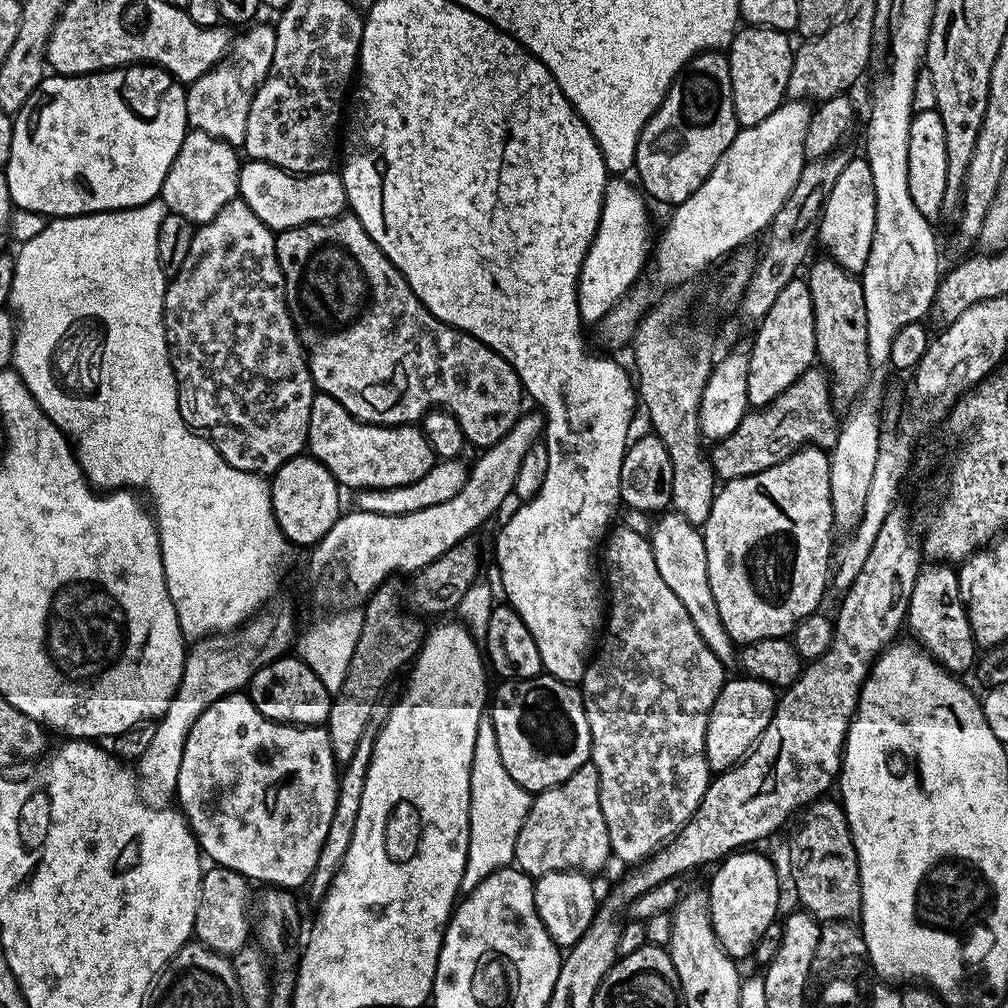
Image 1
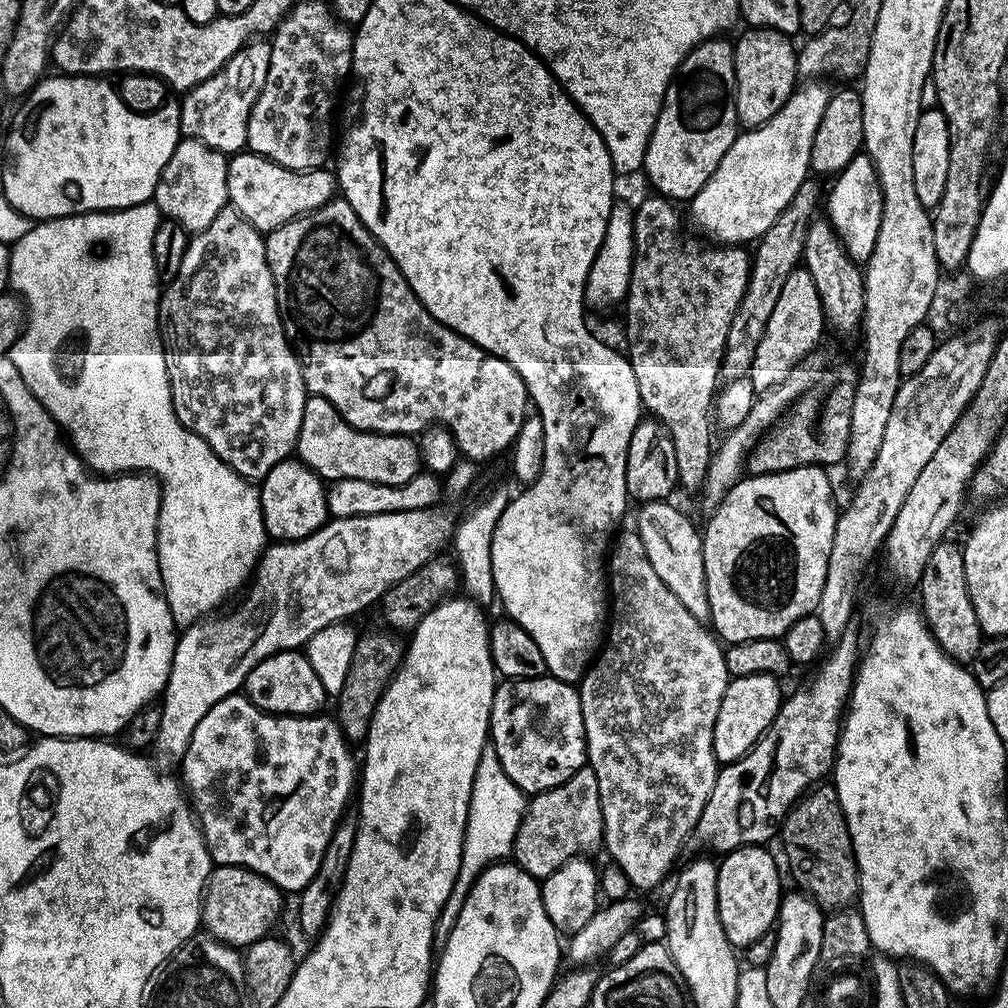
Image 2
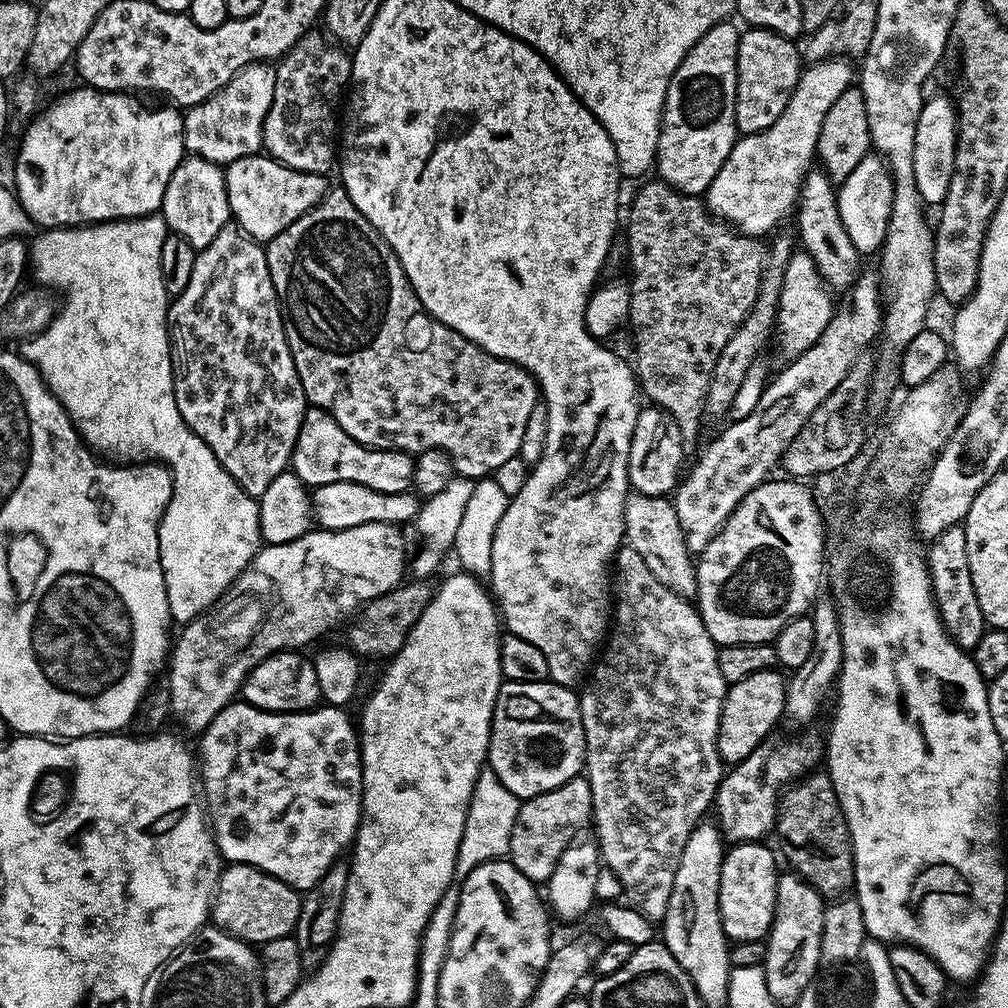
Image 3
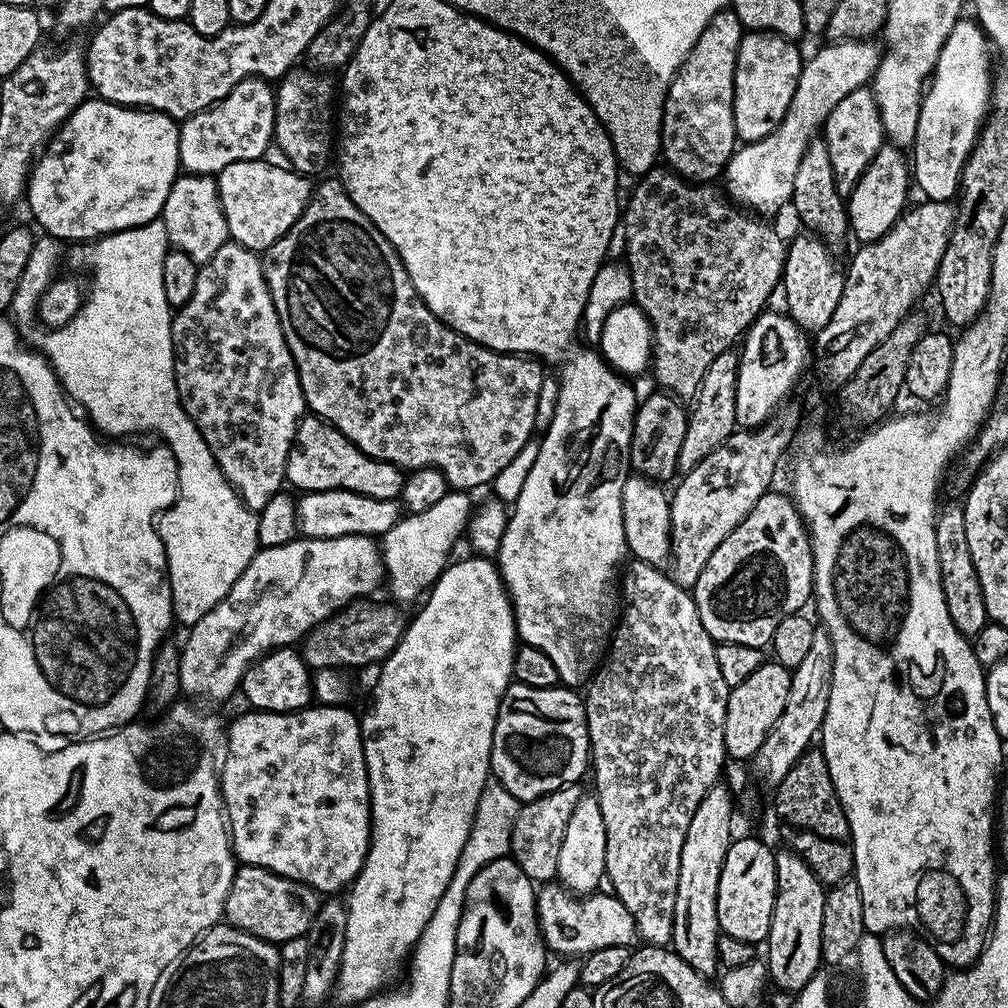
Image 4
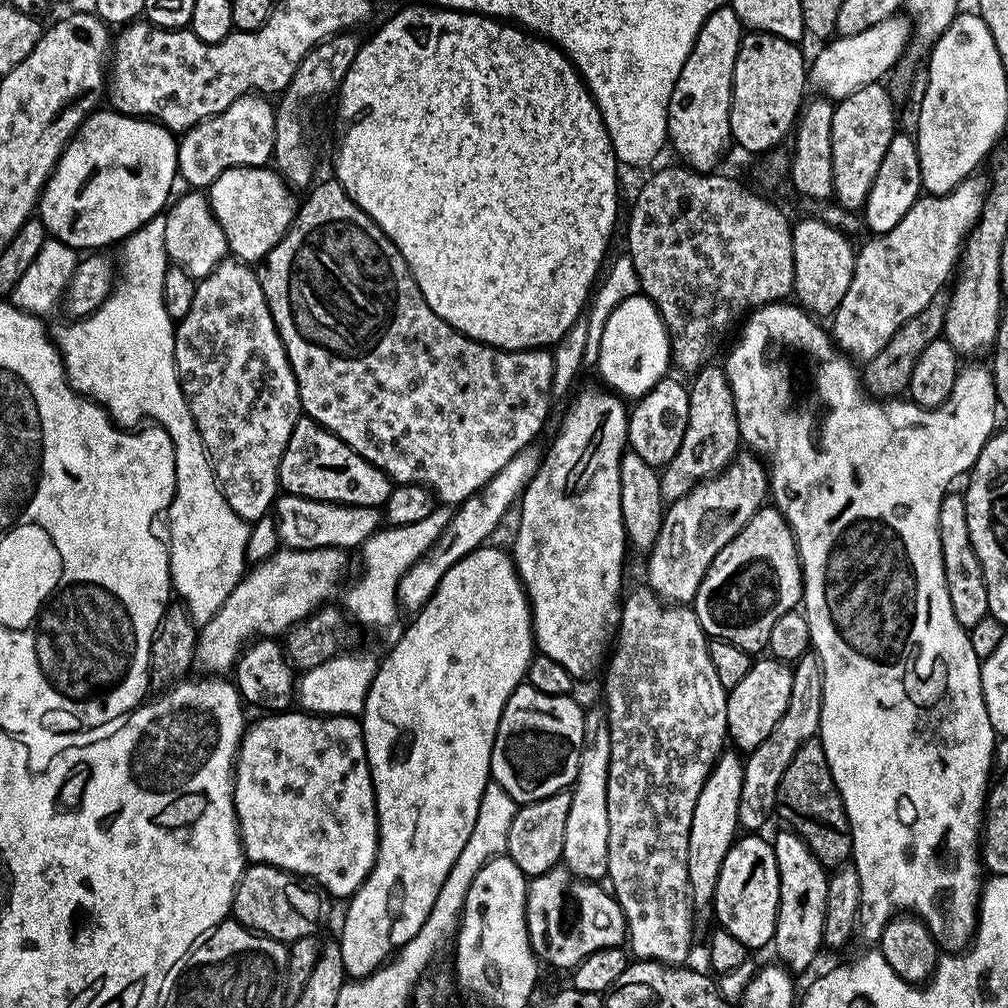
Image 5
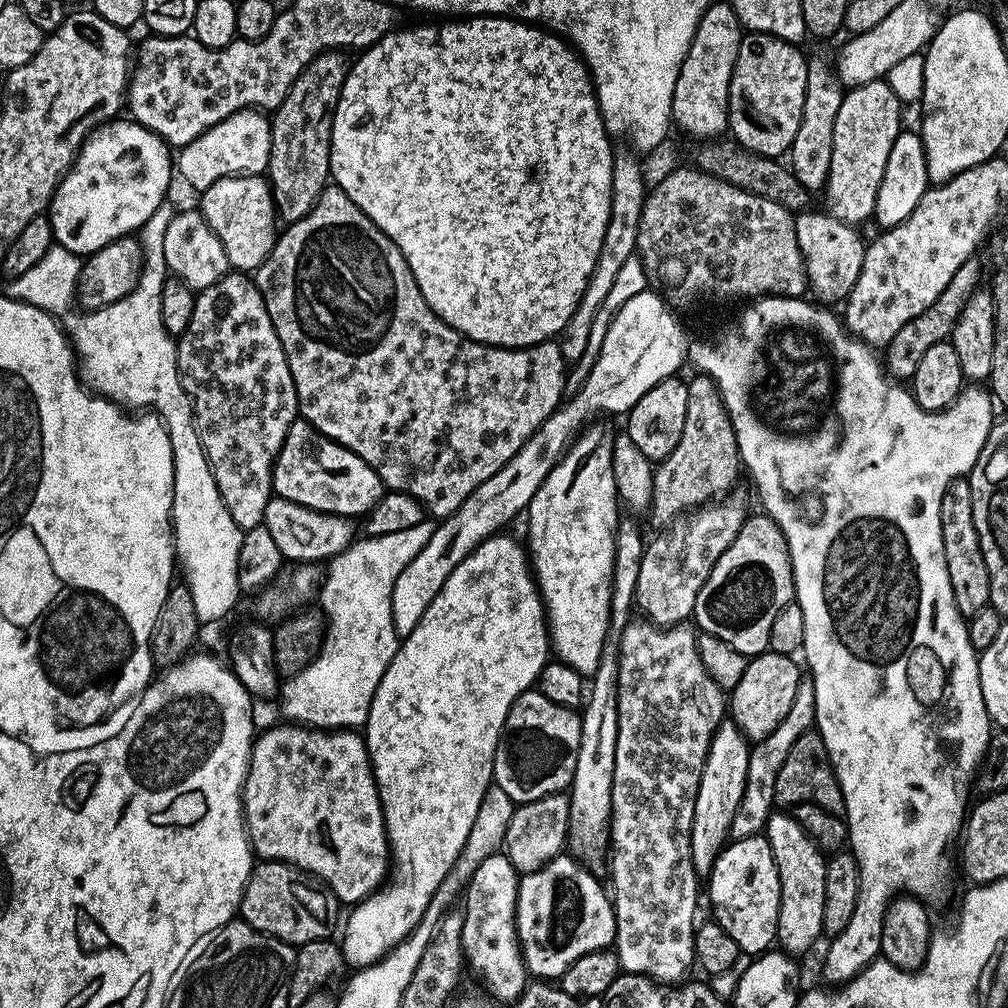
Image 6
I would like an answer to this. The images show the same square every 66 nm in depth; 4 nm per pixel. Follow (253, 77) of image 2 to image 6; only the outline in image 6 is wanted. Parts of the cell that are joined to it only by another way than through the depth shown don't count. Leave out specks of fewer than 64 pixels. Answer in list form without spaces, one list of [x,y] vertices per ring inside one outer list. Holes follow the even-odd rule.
[[[246,107],[210,126],[203,134],[179,149],[178,172],[184,175],[190,187],[203,190],[227,176],[263,173],[268,167],[271,149],[271,119],[263,111]]]

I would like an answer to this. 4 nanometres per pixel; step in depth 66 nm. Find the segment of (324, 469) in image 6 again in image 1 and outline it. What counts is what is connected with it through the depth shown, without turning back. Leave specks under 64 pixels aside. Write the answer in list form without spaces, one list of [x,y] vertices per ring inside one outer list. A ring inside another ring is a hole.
[[[323,394],[312,397],[306,448],[311,456],[322,462],[322,466],[326,466],[326,470],[330,470],[337,484],[351,490],[406,486],[410,482],[418,482],[418,478],[429,472],[434,463],[432,447],[419,427],[397,424],[394,428],[385,428],[383,424],[363,424],[361,420],[355,420],[337,400]]]

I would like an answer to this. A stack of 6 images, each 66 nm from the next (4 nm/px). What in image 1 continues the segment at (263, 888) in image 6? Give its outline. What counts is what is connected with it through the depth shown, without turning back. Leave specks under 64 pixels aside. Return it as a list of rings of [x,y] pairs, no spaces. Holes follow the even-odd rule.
[[[212,866],[205,871],[204,876],[200,879],[200,897],[196,907],[196,917],[192,927],[195,939],[204,944],[210,950],[221,952],[226,957],[231,957],[233,952],[242,950],[242,946],[249,943],[248,936],[248,888],[250,882],[242,874],[238,874],[229,868]]]

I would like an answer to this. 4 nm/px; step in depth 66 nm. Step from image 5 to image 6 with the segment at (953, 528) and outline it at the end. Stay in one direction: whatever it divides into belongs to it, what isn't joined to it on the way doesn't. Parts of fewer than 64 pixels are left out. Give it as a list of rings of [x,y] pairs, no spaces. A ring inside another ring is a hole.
[[[960,478],[949,487],[940,507],[942,522],[942,546],[946,554],[946,570],[950,574],[950,590],[954,590],[954,602],[961,617],[971,618],[990,604],[990,574],[986,570],[984,556],[980,552],[978,532],[974,530],[972,491],[967,479]]]

